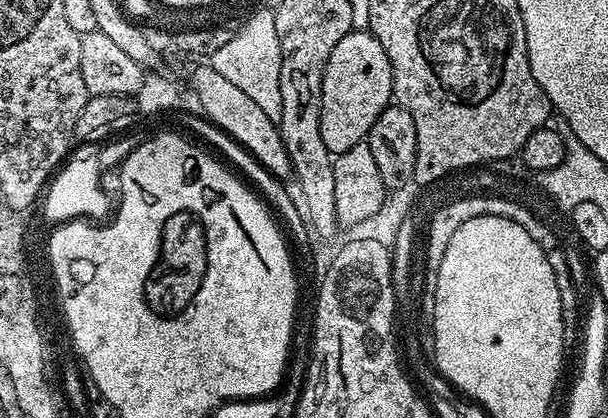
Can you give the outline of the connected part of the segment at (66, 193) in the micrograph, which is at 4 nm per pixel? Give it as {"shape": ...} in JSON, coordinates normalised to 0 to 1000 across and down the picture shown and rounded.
{"shape":[[[189,328],[155,356],[143,356],[138,371],[112,378],[84,421],[69,469],[71,514],[84,531],[84,538],[102,538],[118,529],[135,526],[143,512],[153,478],[166,478],[169,471],[169,409],[194,402],[209,368],[215,364],[217,335],[209,328]]]}

